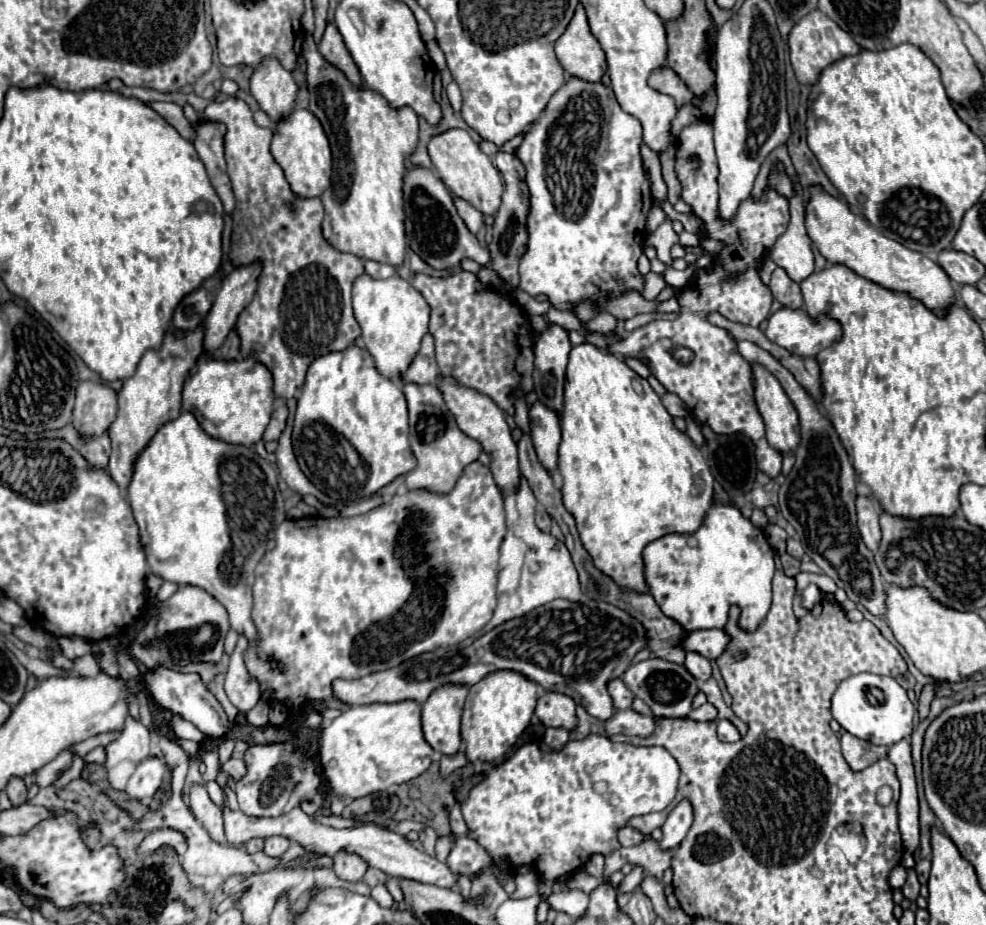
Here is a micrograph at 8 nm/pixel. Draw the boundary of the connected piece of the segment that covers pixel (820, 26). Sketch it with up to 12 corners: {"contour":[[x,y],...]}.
{"contour":[[819,9],[789,31],[801,85],[859,45]]}

